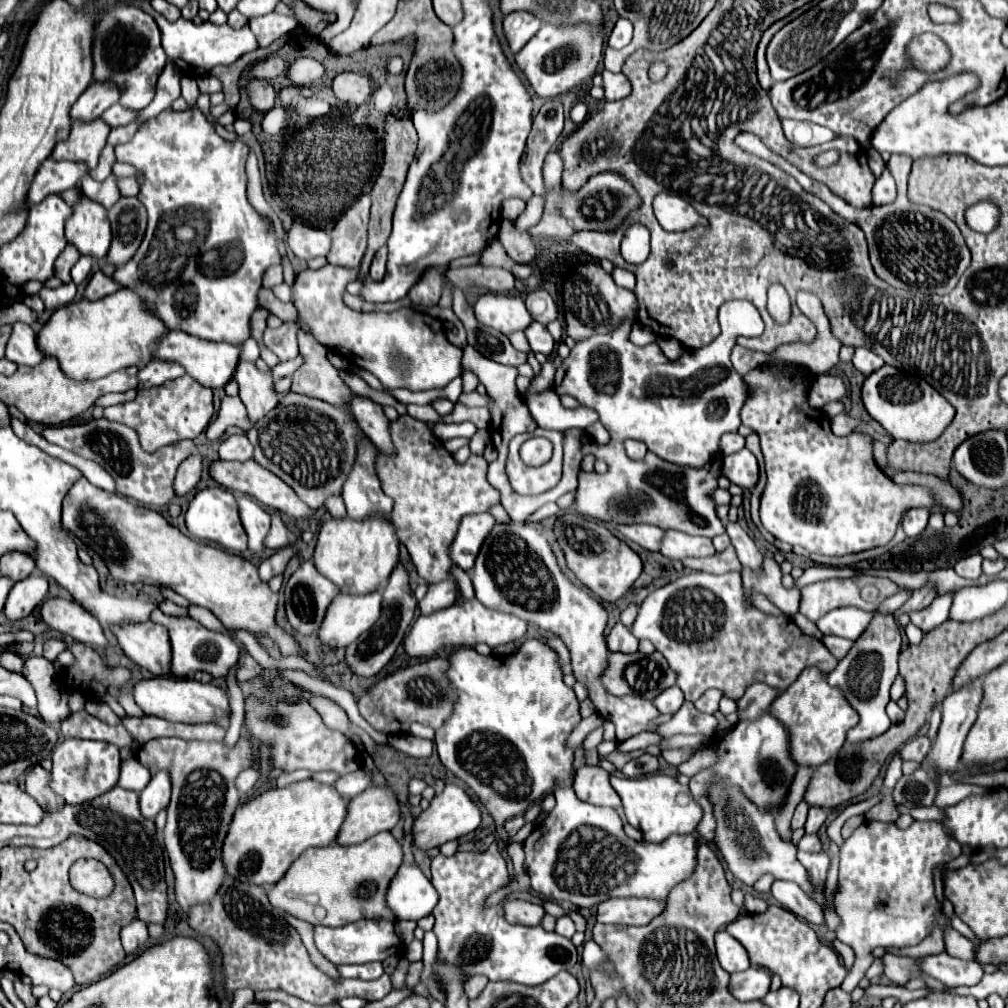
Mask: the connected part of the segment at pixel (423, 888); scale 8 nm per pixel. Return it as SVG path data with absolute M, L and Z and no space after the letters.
M408 847L406 855L404 867L396 873L396 879L392 879L392 887L388 889L388 905L396 911L396 919L418 921L432 913L438 903L438 893L414 863L414 855Z

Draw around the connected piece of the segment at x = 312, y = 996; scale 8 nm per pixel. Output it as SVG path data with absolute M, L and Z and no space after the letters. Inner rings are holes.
M226 875L210 903L196 903L190 907L188 921L196 931L210 935L222 947L228 991L240 987L250 987L252 991L282 989L314 1005L330 1005L348 995L364 1001L380 1001L392 991L392 983L386 973L376 981L330 979L322 973L314 963L310 963L300 935L284 921L282 911L270 905L266 889L260 885L244 883Z

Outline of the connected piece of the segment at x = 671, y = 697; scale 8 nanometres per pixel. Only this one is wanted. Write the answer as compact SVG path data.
M668 687L654 699L656 709L660 713L670 713L670 715L674 715L682 707L682 703L684 703L684 695L680 687Z

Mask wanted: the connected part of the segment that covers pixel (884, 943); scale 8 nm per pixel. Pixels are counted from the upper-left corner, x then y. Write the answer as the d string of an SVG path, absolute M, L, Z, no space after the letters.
M864 821L848 839L844 839L844 843L840 845L840 879L834 895L834 911L840 917L836 937L854 949L856 961L850 969L850 975L840 985L842 991L854 991L854 987L870 967L870 951L874 947L912 947L926 939L936 927L940 931L946 931L950 921L942 909L942 903L934 895L934 871L938 865L948 863L960 855L960 843L944 835L940 821L914 821L908 829L898 829L896 823Z

